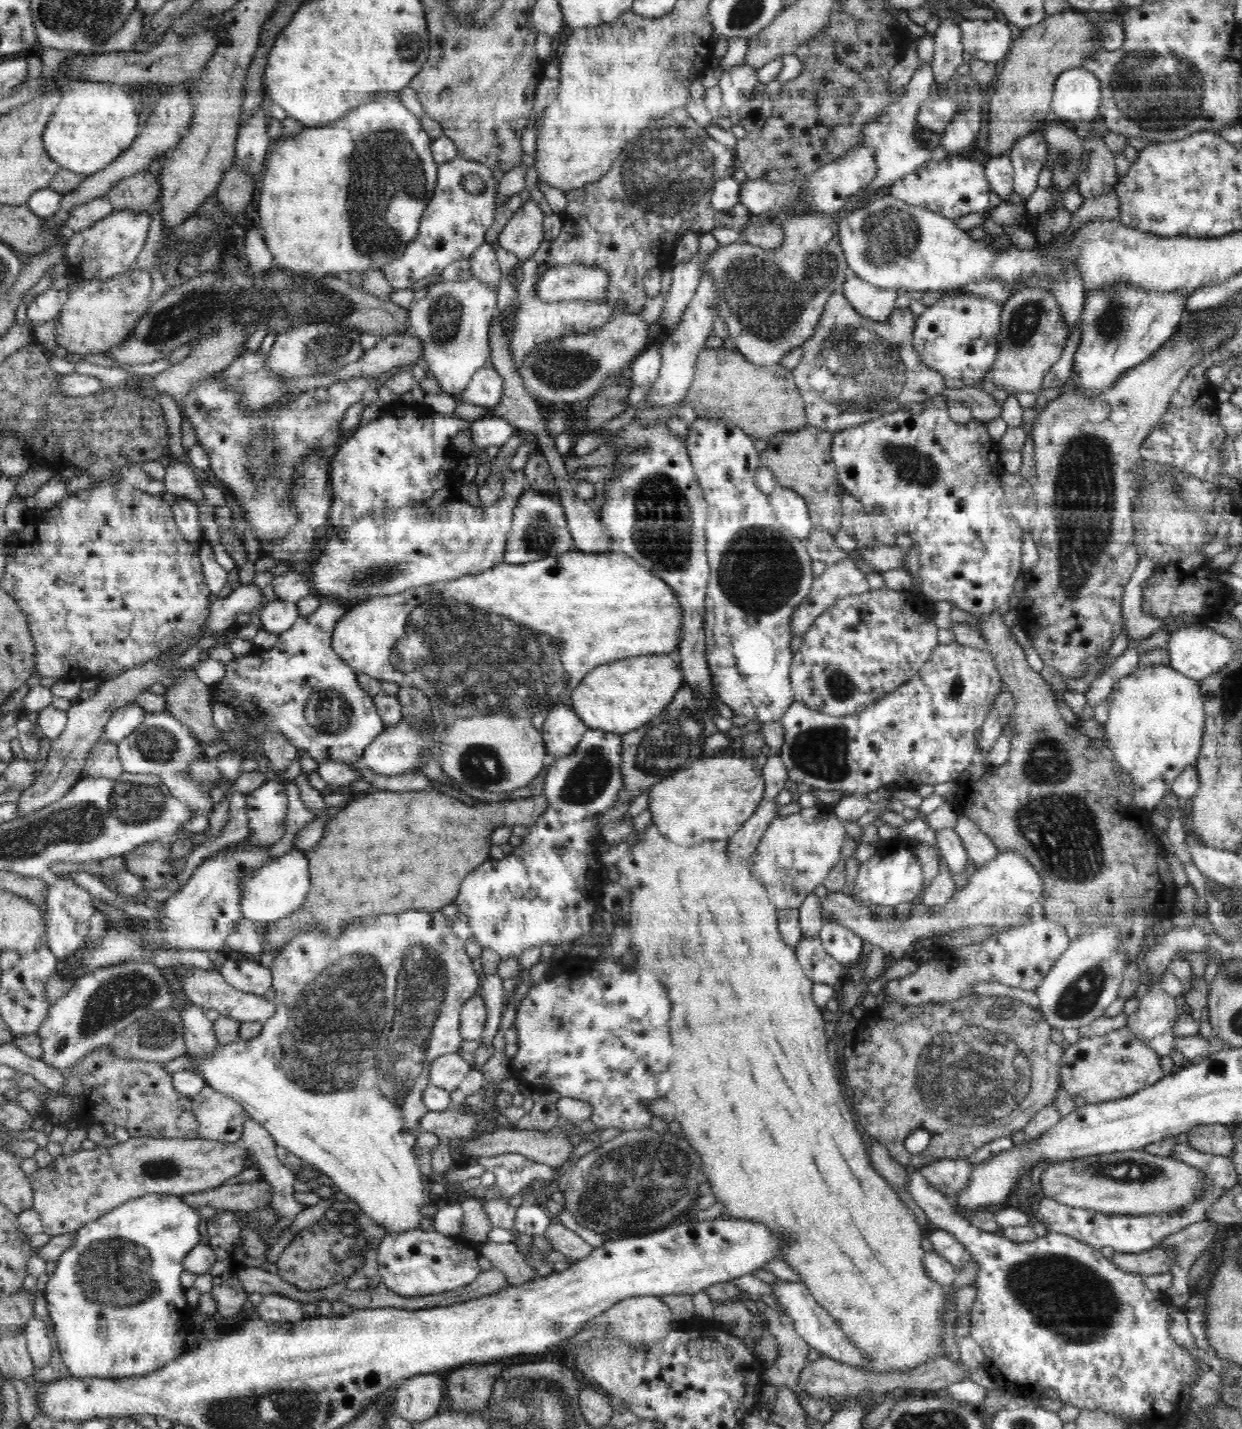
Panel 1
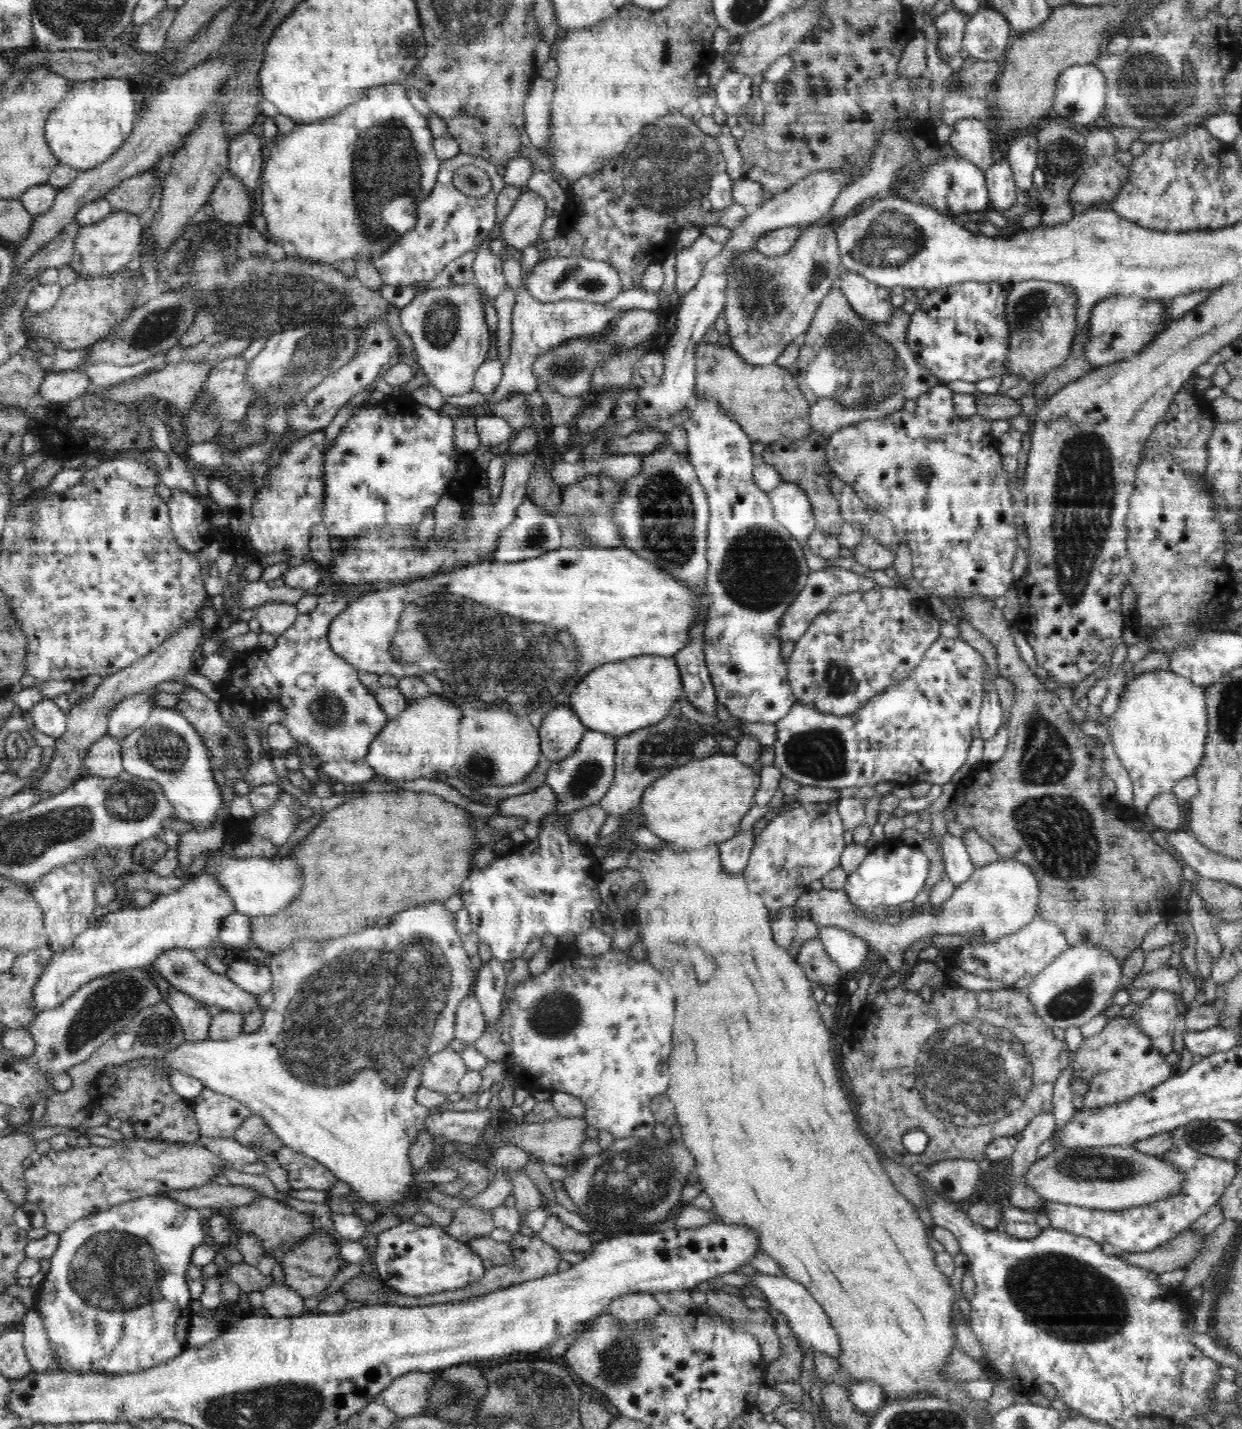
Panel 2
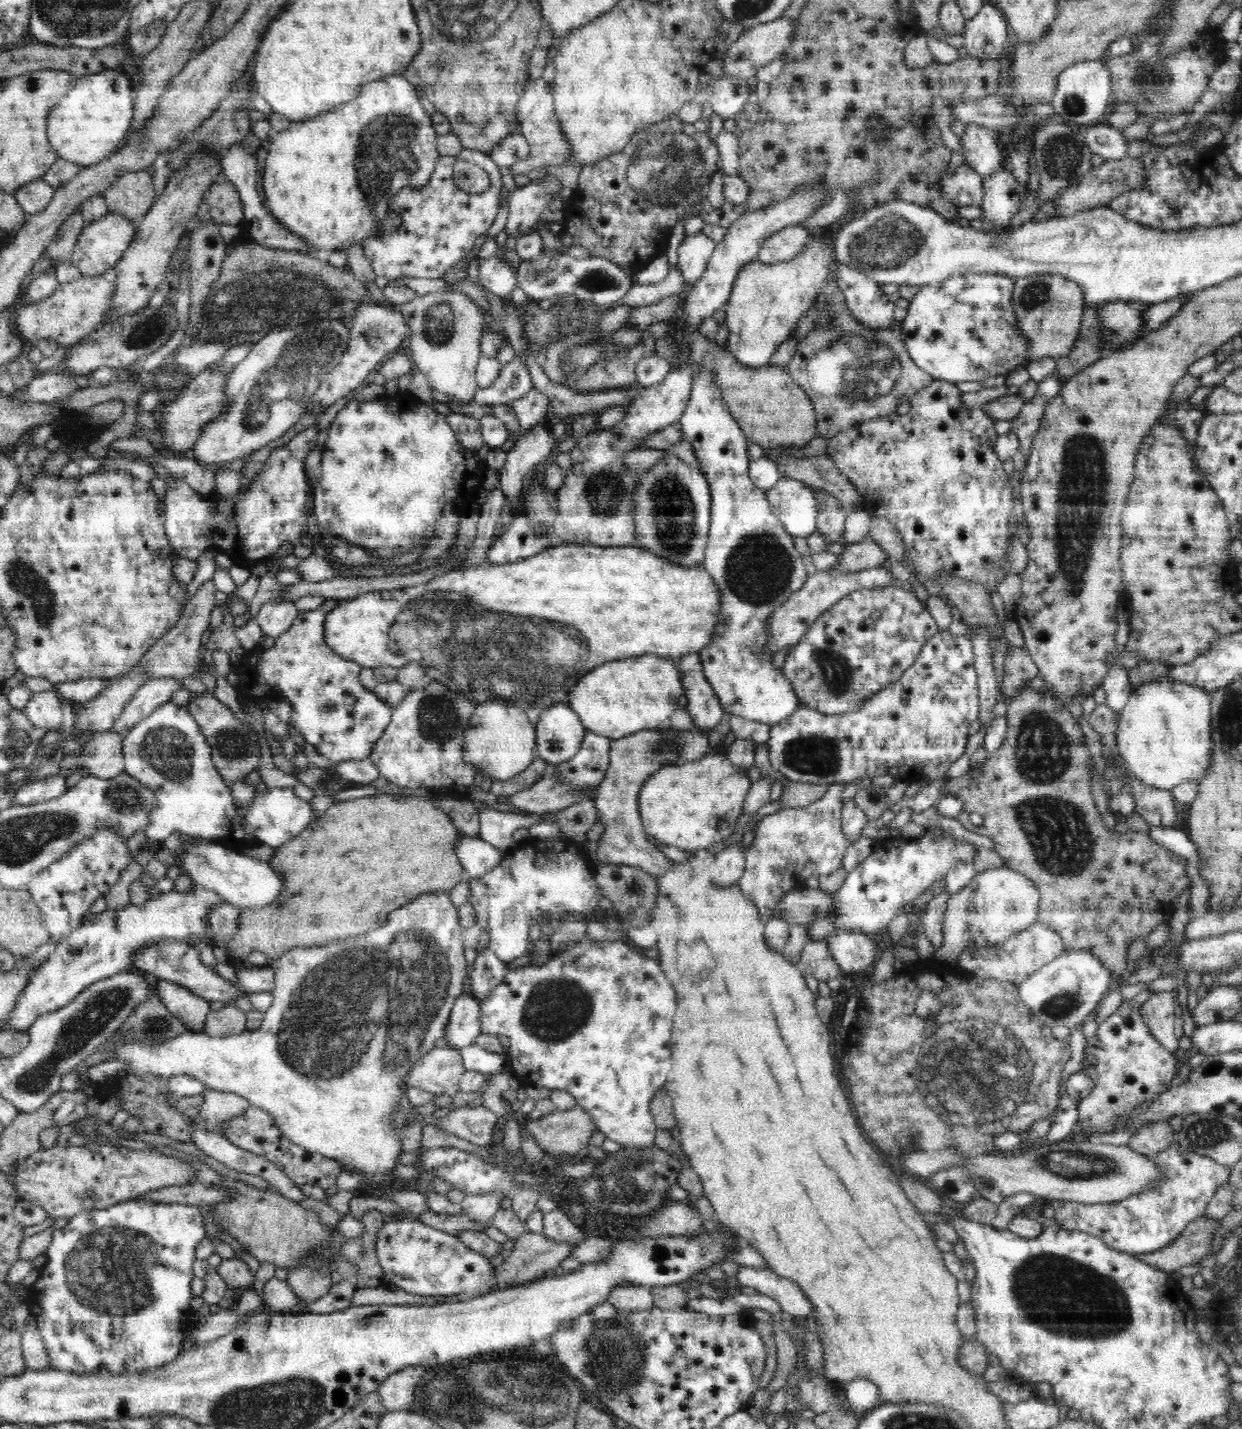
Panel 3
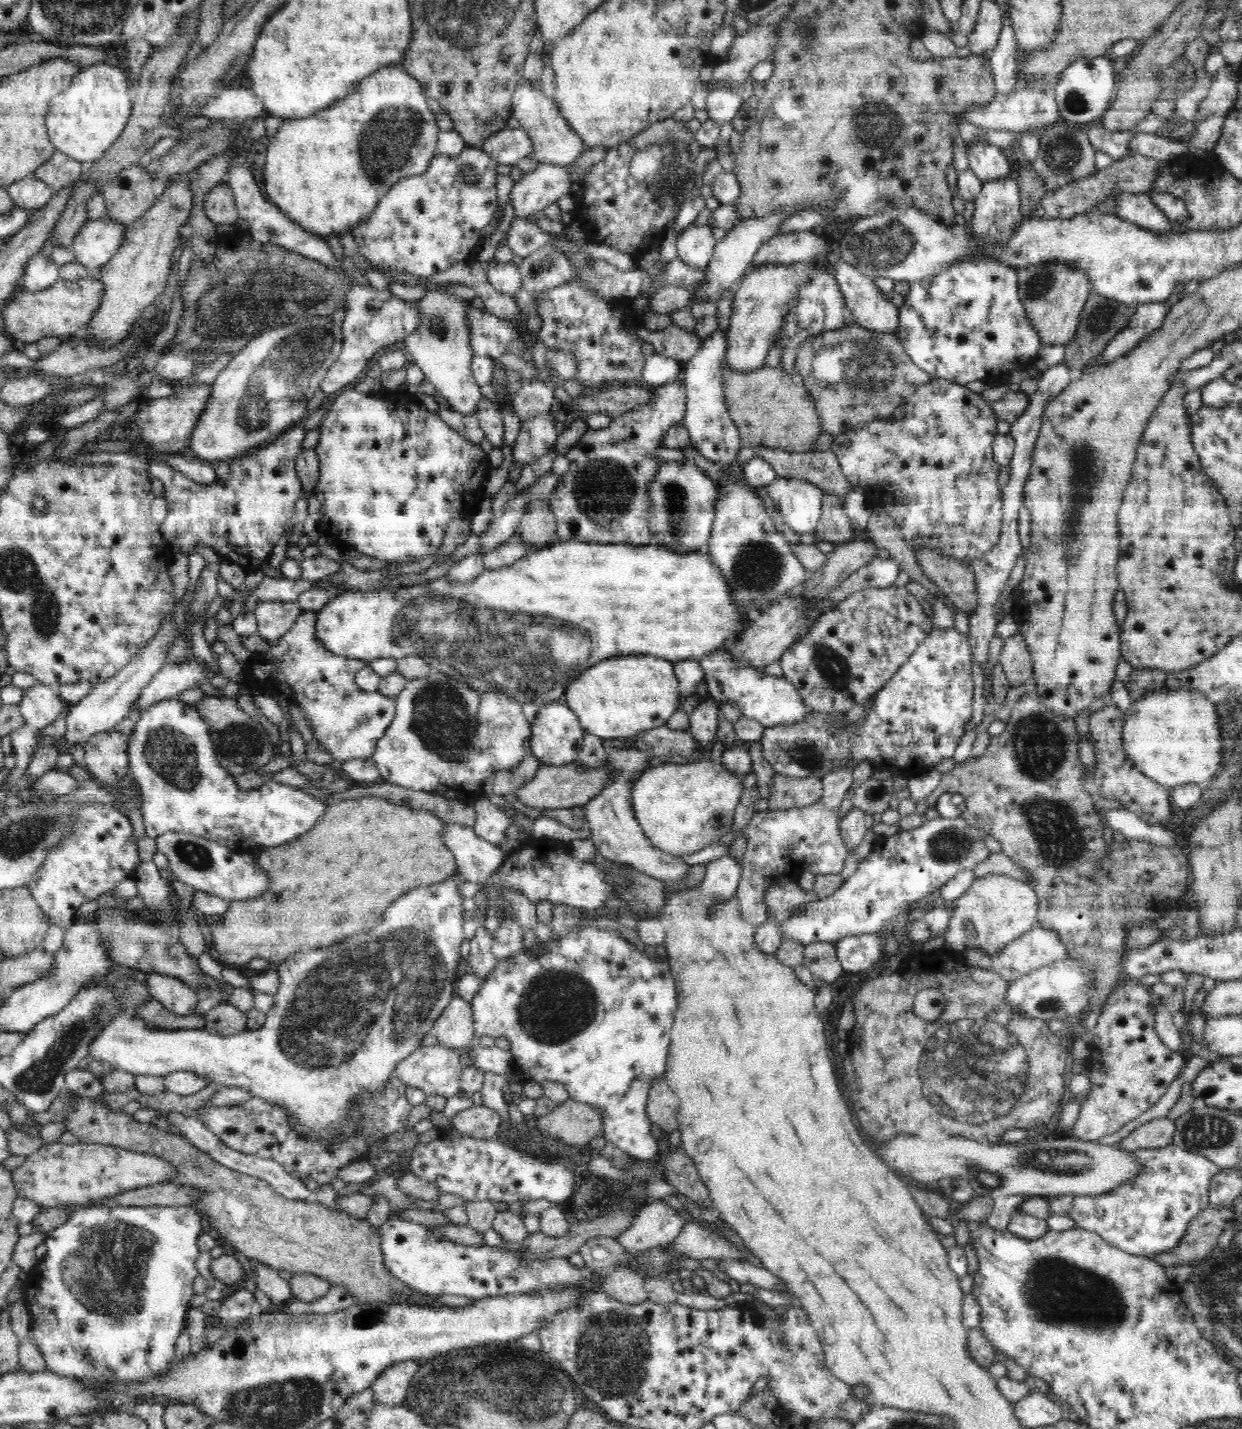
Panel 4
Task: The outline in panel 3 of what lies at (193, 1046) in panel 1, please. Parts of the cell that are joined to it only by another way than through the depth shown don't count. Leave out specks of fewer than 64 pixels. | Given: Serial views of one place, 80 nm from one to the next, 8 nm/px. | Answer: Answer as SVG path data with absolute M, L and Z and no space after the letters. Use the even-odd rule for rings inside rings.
M163 979L159 980L155 992L170 1014L184 1023L188 1031L203 1031L210 1010L209 1002L190 990Z

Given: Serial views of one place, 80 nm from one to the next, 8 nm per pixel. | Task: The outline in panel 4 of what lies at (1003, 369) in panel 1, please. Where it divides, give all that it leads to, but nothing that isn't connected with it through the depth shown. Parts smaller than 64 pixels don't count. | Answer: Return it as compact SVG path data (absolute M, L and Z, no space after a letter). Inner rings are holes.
M1046 261L1040 265L1028 265L1017 270L1018 297L1026 309L1028 321L1040 335L1042 346L1061 344L1066 346L1076 334L1081 314L1091 295L1092 283L1084 271L1078 267L1056 261Z

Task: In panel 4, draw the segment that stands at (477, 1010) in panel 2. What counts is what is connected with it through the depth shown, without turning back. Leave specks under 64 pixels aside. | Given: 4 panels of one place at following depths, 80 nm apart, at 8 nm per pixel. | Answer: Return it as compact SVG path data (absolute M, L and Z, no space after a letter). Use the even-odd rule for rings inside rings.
M454 995L448 1008L435 1020L431 1034L440 1045L460 1049L477 1037L474 1027L470 1003Z

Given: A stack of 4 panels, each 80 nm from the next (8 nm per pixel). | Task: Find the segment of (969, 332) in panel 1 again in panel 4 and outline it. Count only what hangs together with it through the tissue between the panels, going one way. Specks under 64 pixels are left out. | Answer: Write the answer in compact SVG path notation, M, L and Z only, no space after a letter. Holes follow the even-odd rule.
M972 257L948 265L941 273L910 284L899 308L899 325L894 332L906 354L932 379L944 379L966 385L982 380L996 383L1014 370L1025 370L1036 364L1042 341L1028 321L1026 309L1018 297L1017 270L1002 259Z

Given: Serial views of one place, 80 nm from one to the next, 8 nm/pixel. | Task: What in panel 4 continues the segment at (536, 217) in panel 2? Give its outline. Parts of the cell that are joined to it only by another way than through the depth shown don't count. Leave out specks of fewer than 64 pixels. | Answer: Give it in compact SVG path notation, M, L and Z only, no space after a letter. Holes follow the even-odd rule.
M538 163L534 170L523 173L509 194L515 214L513 219L535 216L539 210L569 194L572 176L566 165L554 163Z

